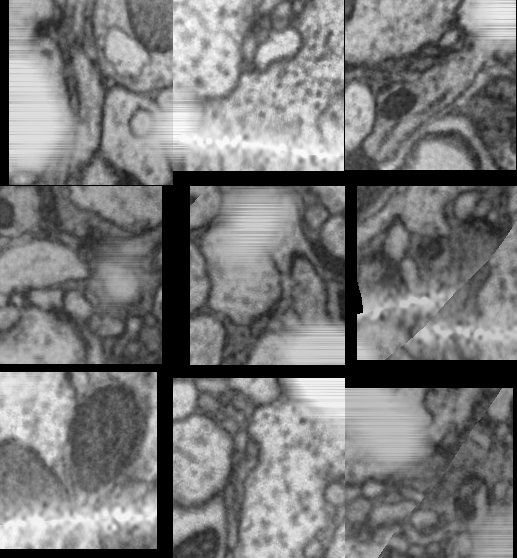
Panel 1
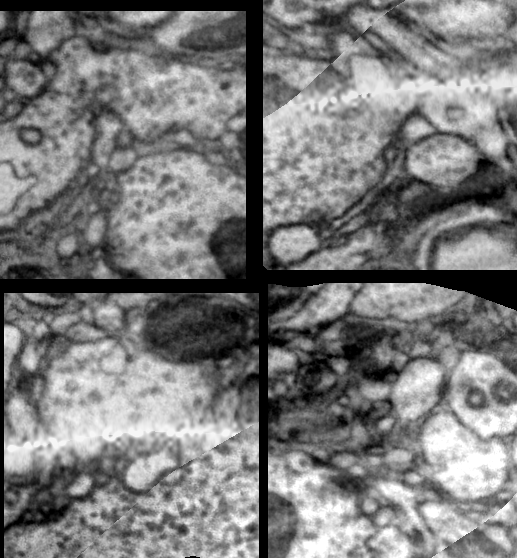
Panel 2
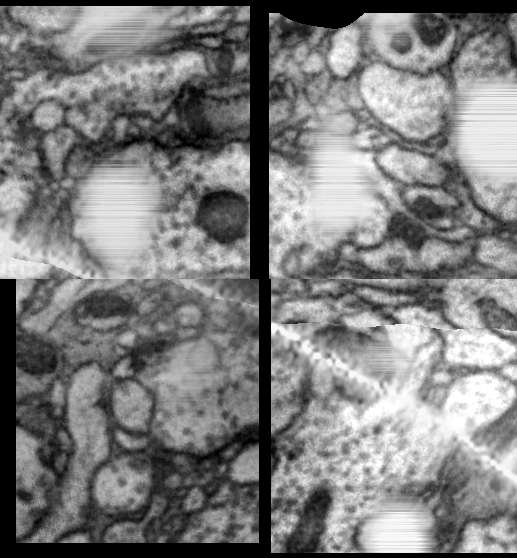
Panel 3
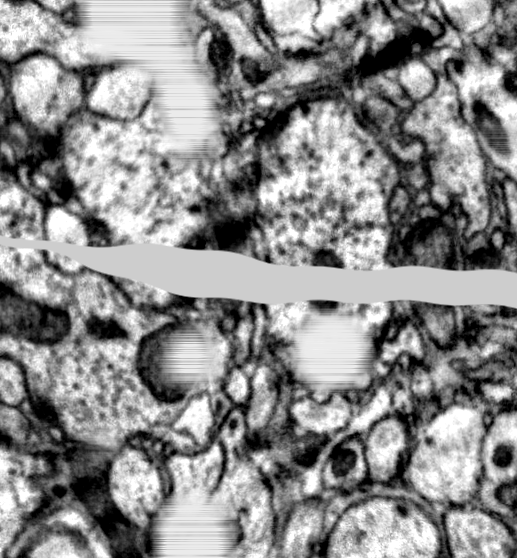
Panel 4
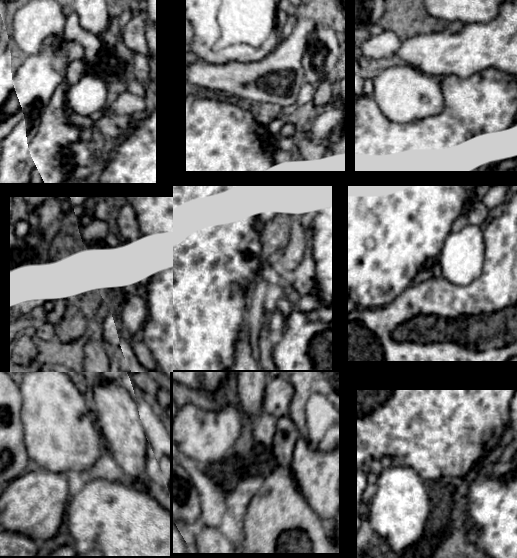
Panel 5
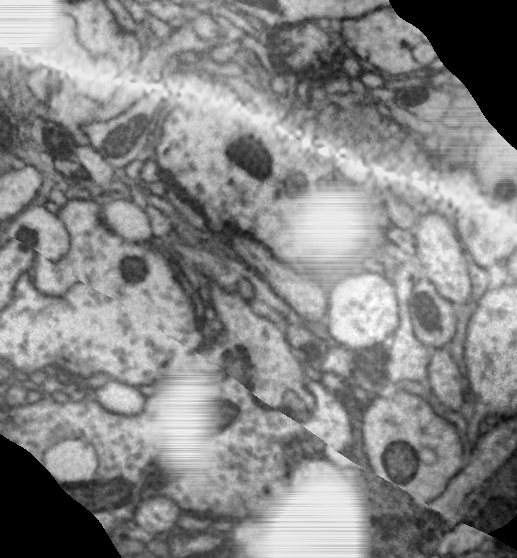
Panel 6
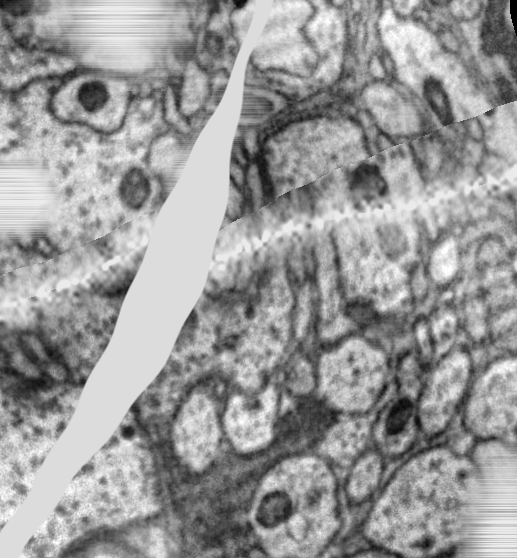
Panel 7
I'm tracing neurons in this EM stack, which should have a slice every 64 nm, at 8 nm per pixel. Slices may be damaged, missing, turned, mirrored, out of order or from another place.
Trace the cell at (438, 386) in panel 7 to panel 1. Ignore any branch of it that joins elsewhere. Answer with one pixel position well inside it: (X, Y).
(308, 297)

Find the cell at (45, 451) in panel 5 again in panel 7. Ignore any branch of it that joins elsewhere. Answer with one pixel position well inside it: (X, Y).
(499, 400)

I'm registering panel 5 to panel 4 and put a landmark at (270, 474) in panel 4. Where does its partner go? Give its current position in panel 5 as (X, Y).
(251, 500)

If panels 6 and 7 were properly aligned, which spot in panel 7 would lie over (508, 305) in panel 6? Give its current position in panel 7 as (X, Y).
(452, 477)

